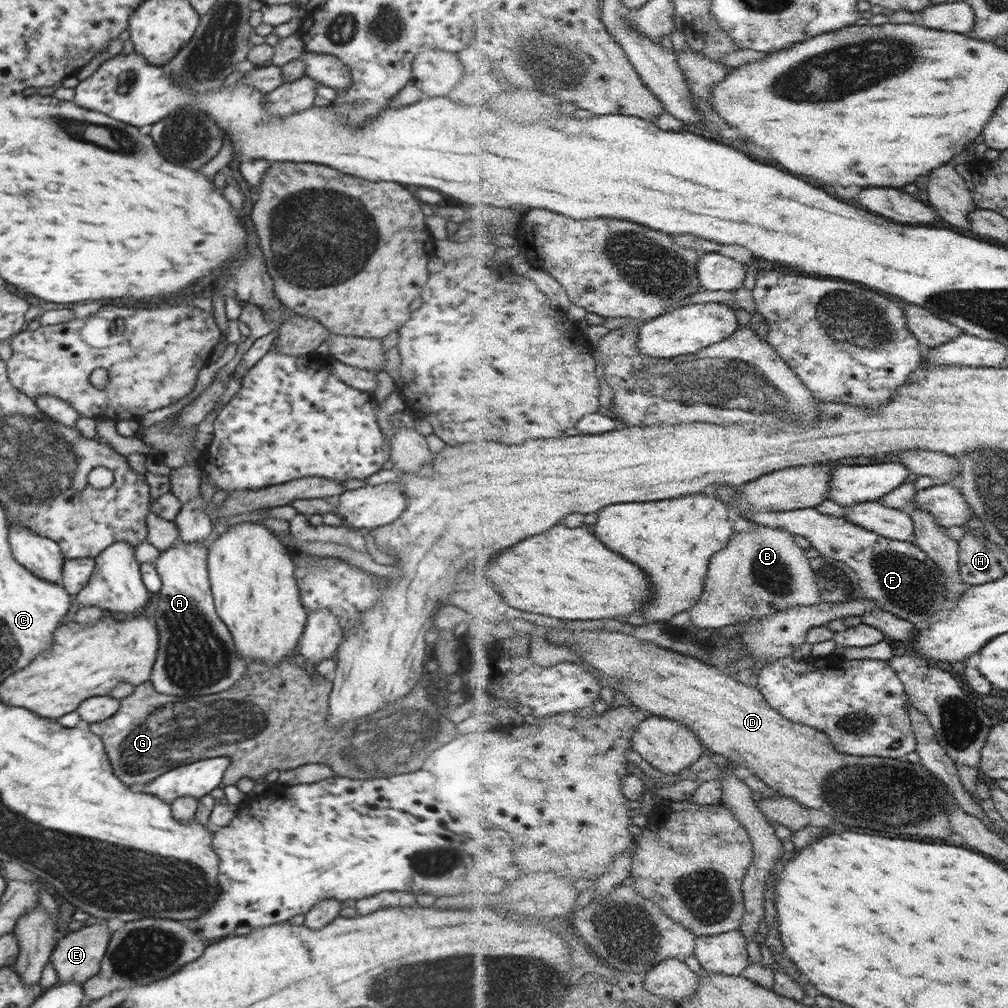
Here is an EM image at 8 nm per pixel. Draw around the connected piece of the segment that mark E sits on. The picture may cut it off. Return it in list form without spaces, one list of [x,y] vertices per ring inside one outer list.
[[[102,920],[62,937],[55,944],[49,960],[57,972],[58,983],[82,985],[91,976],[97,975],[108,940],[110,931],[106,921]]]

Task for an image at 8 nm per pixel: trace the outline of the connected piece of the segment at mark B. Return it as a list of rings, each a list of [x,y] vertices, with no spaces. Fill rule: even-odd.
[[[758,525],[751,531],[736,533],[729,547],[713,556],[709,580],[706,581],[701,601],[689,609],[694,622],[700,628],[724,628],[751,618],[761,618],[781,610],[790,610],[794,606],[822,604],[823,592],[816,580],[811,558],[806,556],[806,551],[798,544],[796,535],[783,528]]]

